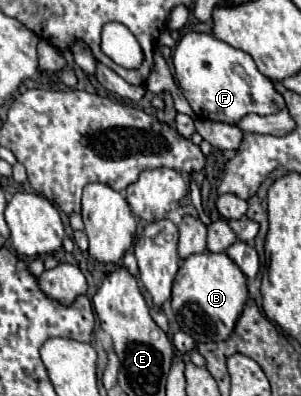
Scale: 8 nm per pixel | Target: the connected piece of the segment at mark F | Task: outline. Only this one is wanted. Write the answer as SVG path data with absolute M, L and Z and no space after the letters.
M189 32L181 36L173 52L173 68L183 96L199 118L235 124L251 112L265 116L285 108L283 96L273 88L273 82L259 72L251 56L211 34Z

